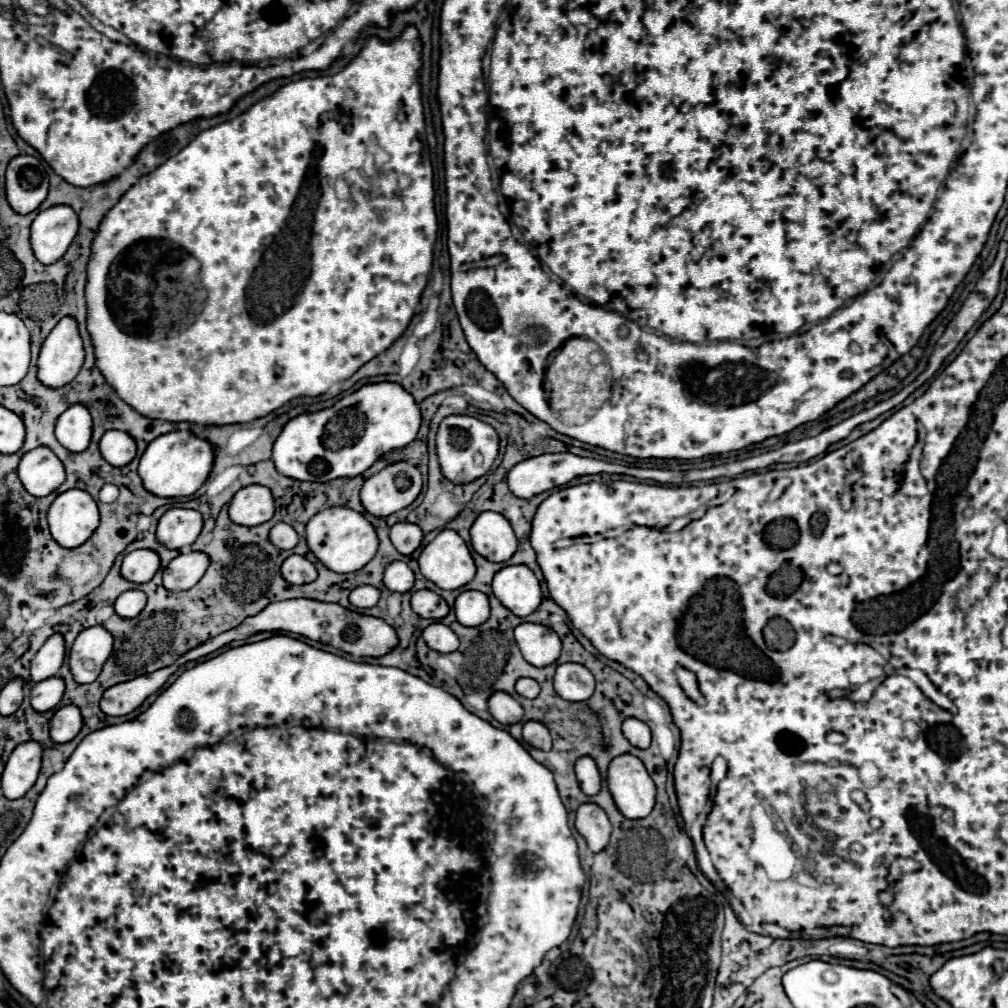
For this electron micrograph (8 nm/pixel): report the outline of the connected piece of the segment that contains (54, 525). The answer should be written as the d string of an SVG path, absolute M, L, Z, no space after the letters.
M84 490L62 492L48 508L50 534L62 548L82 546L98 524L100 514L96 500Z

